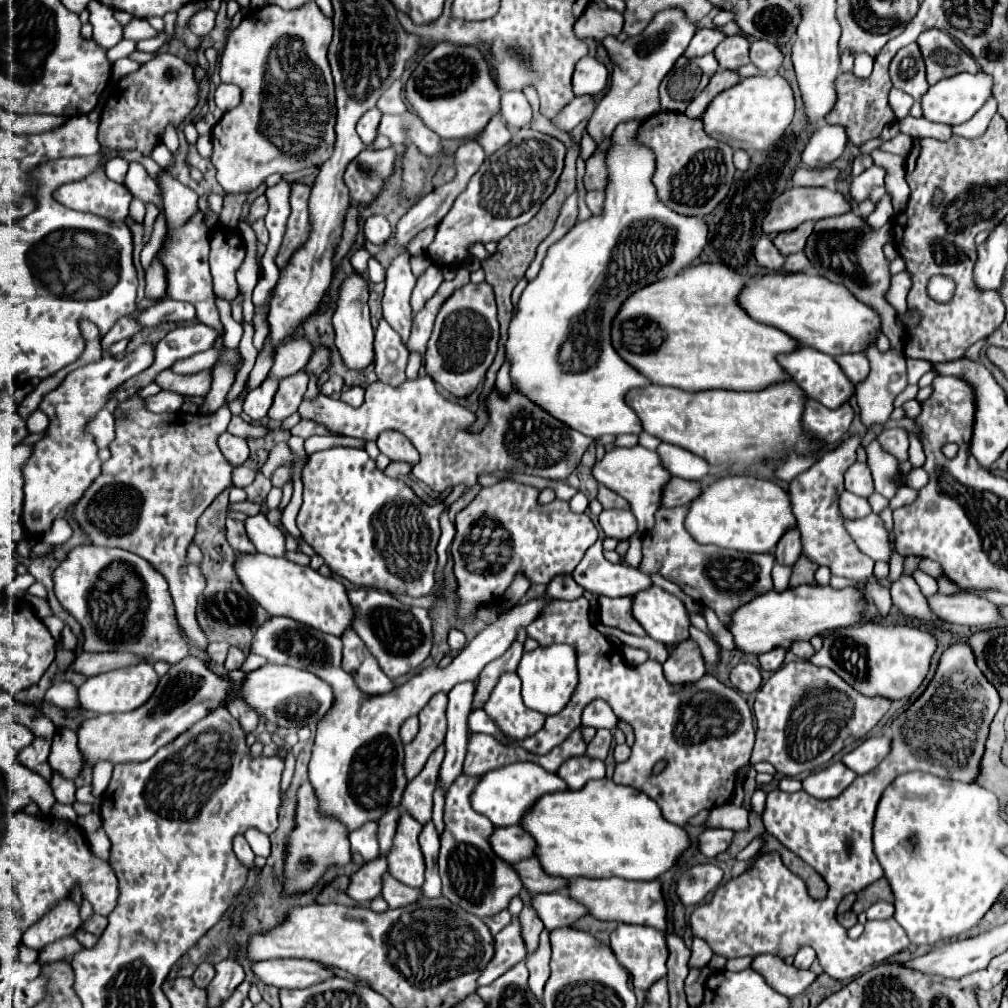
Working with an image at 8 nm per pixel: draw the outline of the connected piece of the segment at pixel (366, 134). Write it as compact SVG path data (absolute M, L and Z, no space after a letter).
M371 108L371 110L367 110L367 112L361 116L361 120L357 122L357 134L361 136L361 140L365 142L365 146L369 146L369 144L375 140L379 120L381 120L379 108Z

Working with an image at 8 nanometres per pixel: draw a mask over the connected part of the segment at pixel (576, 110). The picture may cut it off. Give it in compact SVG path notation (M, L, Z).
M575 96L551 122L555 124L555 128L569 132L581 120L589 120L593 110L595 110L595 104L591 102L591 96Z

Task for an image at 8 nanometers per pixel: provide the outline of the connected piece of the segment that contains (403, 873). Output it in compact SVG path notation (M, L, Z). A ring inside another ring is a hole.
M407 812L401 814L397 822L397 832L393 836L393 848L387 856L389 874L397 878L401 884L413 888L423 886L423 872L425 872L423 854L417 842L421 830L423 826L415 818L407 816Z

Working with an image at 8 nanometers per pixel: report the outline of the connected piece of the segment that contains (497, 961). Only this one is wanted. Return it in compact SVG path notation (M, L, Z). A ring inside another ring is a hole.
M519 916L511 918L511 924L507 924L497 936L495 936L495 956L491 964L487 964L487 970L483 976L479 976L479 986L491 984L499 976L503 976L507 970L511 970L517 962L525 960L527 946L521 936Z

